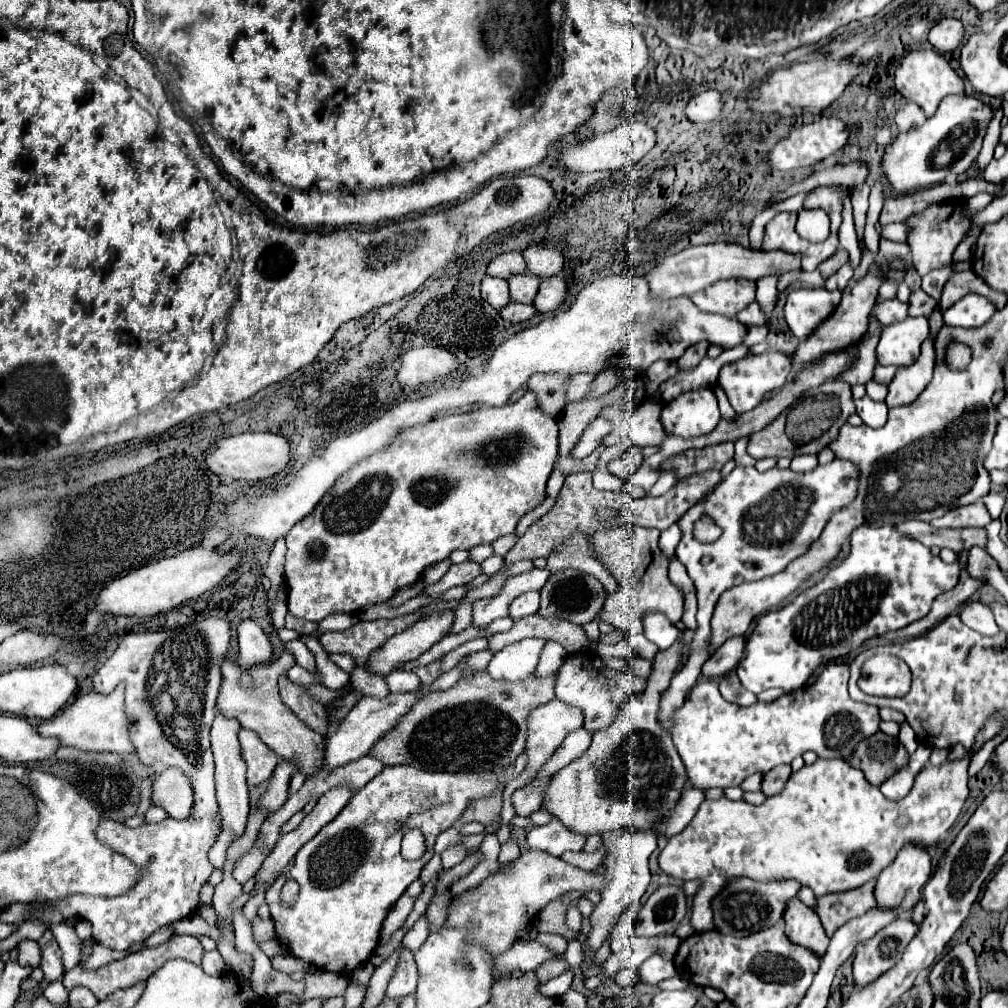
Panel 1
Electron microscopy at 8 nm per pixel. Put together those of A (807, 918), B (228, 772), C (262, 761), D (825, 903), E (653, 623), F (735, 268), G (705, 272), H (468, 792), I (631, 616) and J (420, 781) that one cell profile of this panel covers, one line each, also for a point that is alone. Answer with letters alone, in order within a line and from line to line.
A
B
C
D
E
F G
H J
I

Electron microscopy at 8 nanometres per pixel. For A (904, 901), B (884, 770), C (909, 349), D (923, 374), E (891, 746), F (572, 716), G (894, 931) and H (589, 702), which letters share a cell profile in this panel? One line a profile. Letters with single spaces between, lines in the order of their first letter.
A
B E
C
D
F
G
H

